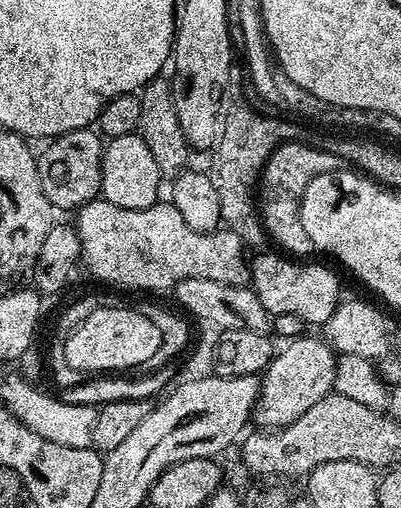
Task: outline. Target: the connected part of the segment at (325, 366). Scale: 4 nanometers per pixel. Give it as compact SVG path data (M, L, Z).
M302 335L288 340L287 345L276 352L275 357L267 364L259 382L259 397L255 401L253 414L254 424L264 430L283 429L297 415L305 415L313 403L335 388L335 363L337 354L326 340L318 336Z

